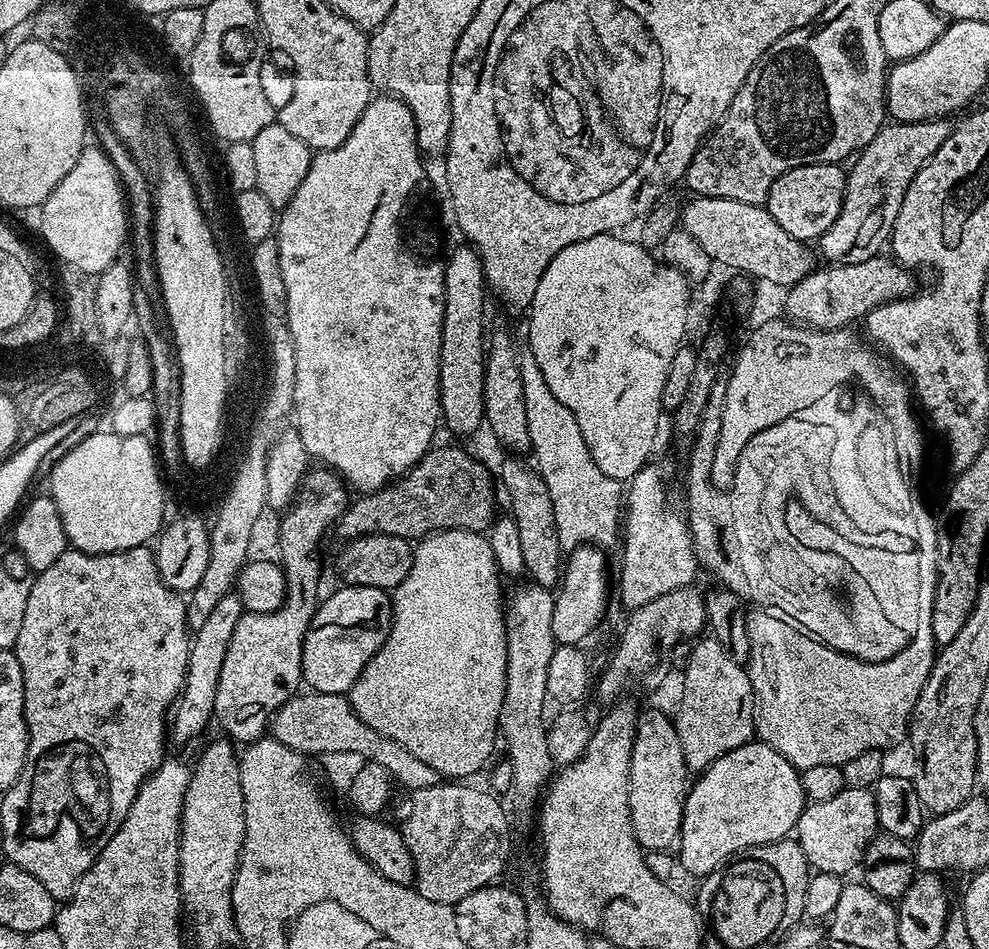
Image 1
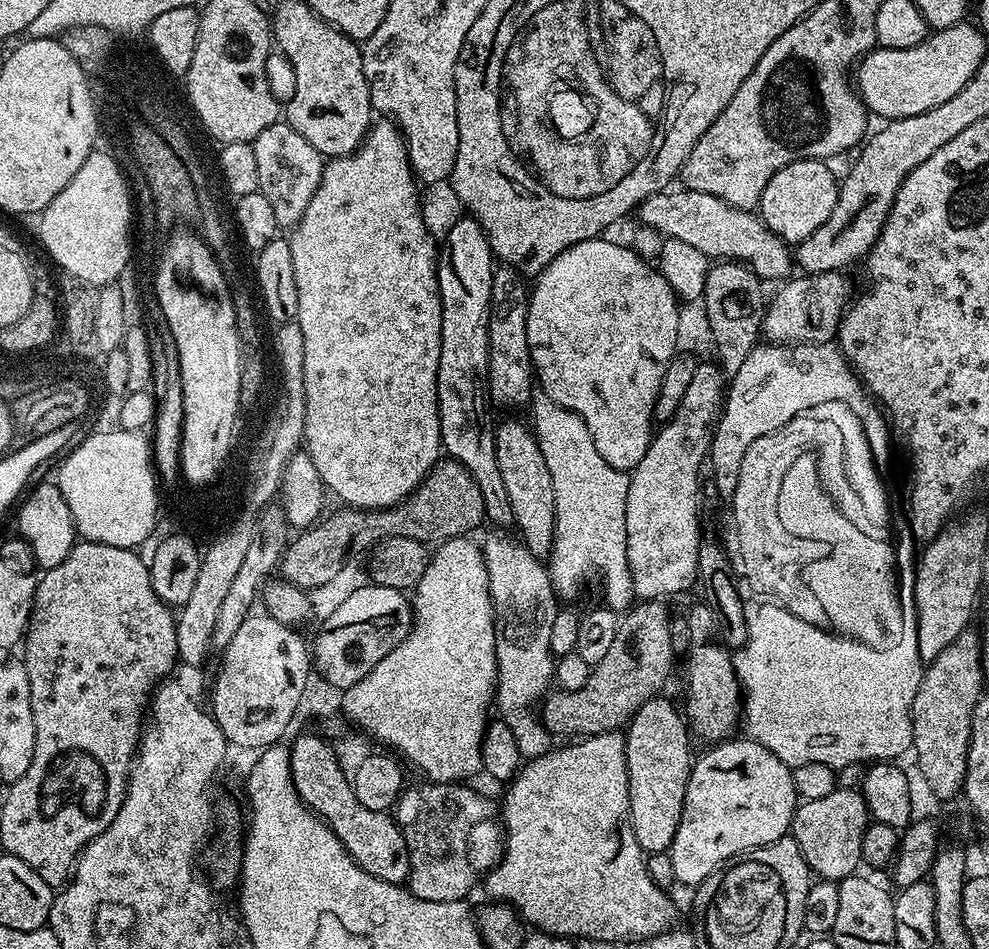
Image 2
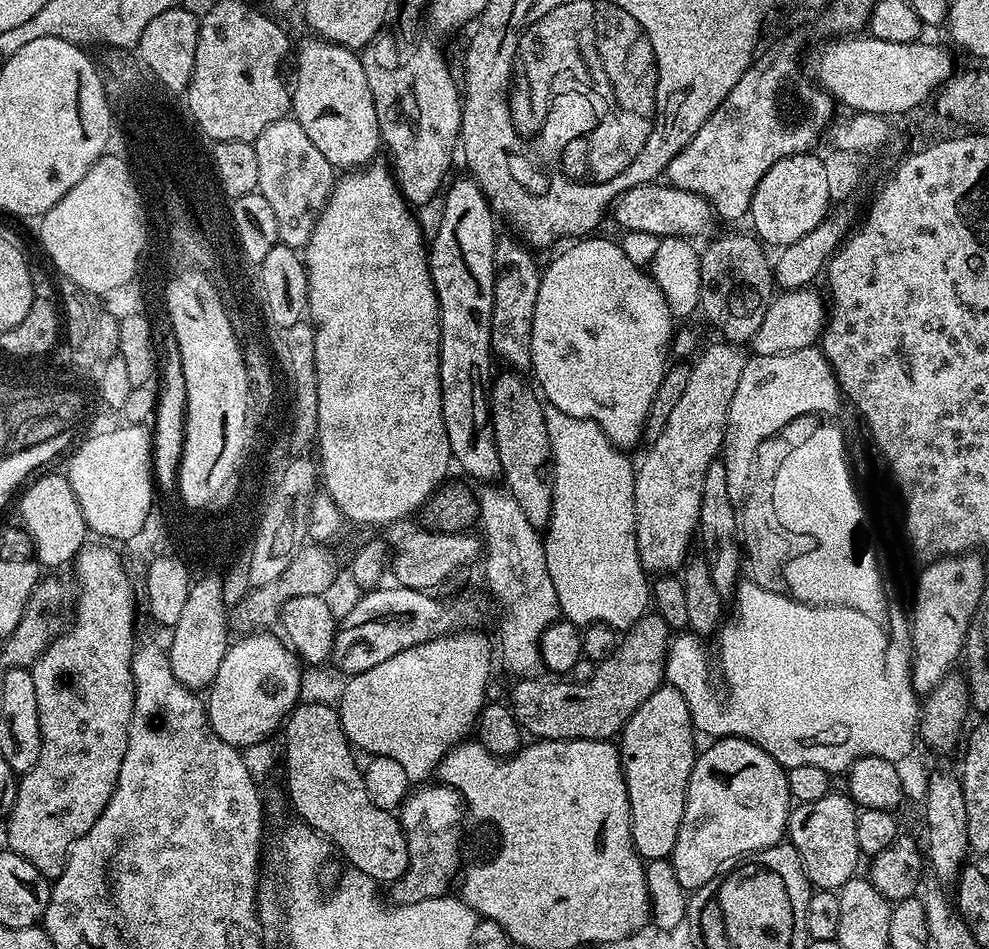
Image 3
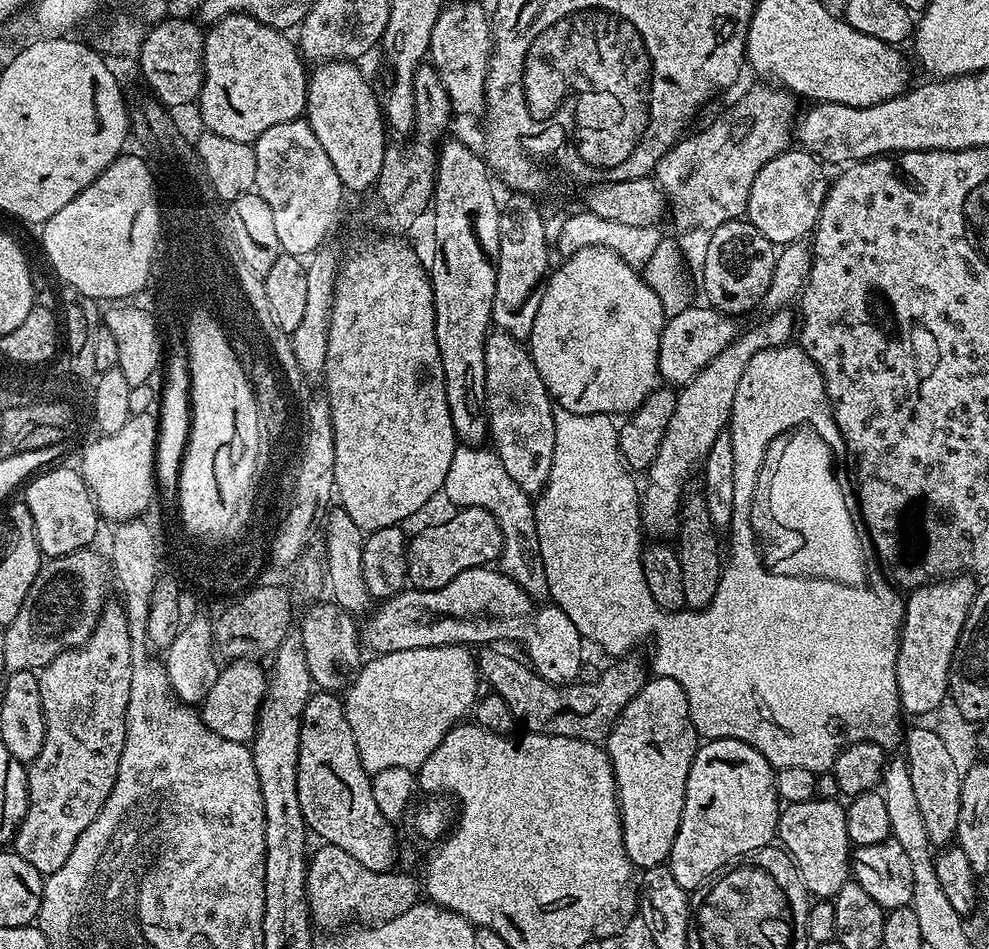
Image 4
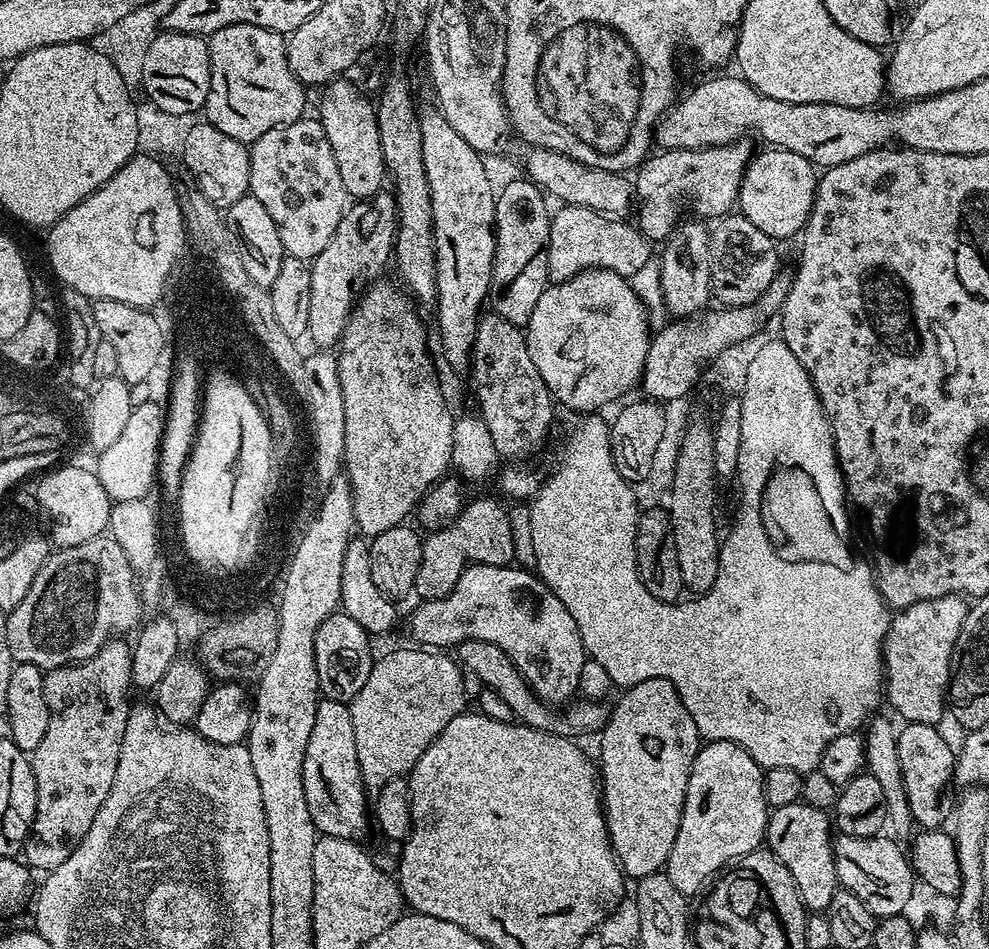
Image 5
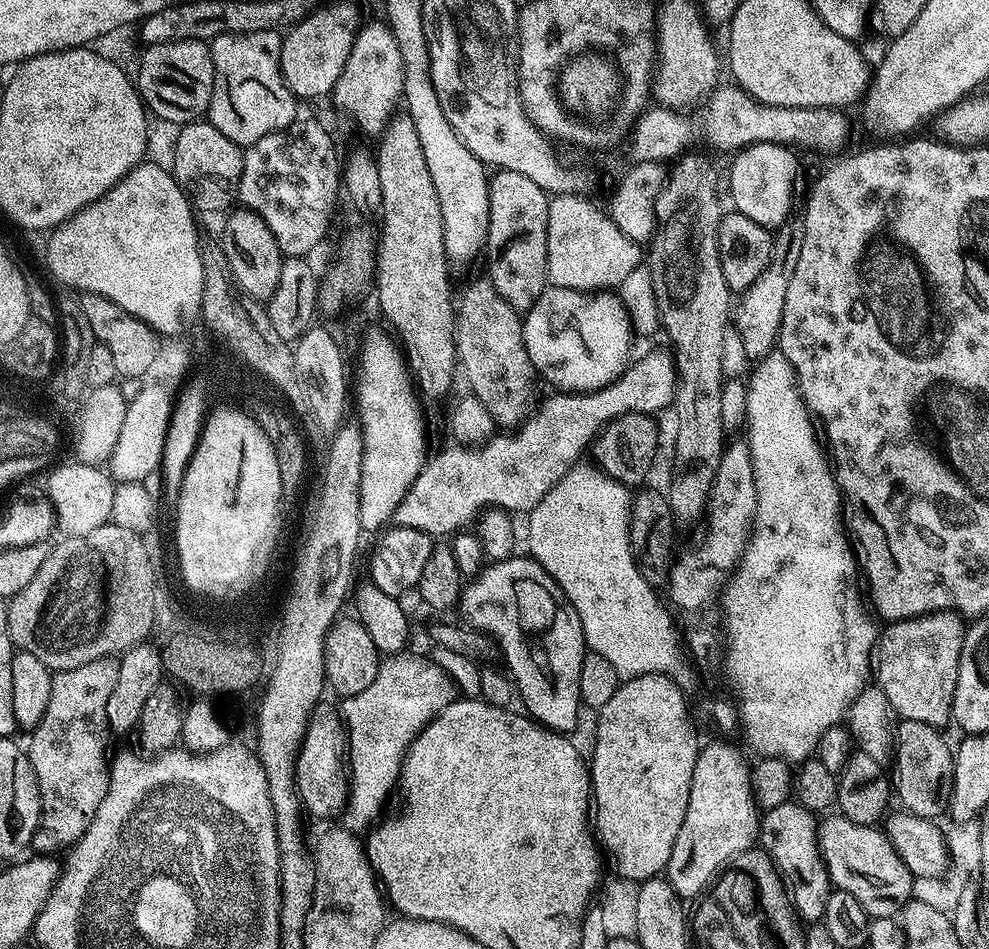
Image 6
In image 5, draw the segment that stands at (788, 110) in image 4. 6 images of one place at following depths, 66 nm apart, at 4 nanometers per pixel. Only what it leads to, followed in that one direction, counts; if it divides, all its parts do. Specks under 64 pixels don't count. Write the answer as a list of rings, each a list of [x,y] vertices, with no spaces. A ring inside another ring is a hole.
[[[741,138],[734,141],[732,144],[719,144],[713,148],[669,148],[667,150],[660,150],[656,153],[649,155],[648,159],[640,165],[639,168],[635,169],[634,172],[634,187],[636,190],[636,200],[638,201],[638,212],[640,208],[640,220],[638,220],[638,227],[640,232],[651,242],[663,242],[676,231],[678,227],[678,219],[676,220],[676,215],[679,214],[680,208],[684,208],[689,204],[693,208],[695,215],[700,218],[708,218],[704,216],[716,216],[715,218],[723,218],[733,211],[737,207],[738,201],[740,199],[740,183],[744,177],[744,172],[748,168],[748,161],[752,159],[754,155],[754,148],[748,145],[749,141],[747,139]]]

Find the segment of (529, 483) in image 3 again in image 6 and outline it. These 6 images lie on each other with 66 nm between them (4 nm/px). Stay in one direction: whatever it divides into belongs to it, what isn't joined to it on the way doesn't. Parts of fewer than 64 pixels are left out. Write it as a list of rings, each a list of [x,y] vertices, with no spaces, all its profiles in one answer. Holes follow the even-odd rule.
[[[490,282],[476,285],[468,294],[464,305],[459,305],[458,319],[456,322],[456,354],[459,363],[464,368],[464,376],[468,379],[471,395],[477,396],[490,410],[492,419],[497,425],[512,430],[523,425],[533,415],[537,407],[536,384],[538,385],[538,373],[530,362],[530,354],[526,350],[524,341],[524,321],[521,313],[516,312],[503,298],[496,293]]]

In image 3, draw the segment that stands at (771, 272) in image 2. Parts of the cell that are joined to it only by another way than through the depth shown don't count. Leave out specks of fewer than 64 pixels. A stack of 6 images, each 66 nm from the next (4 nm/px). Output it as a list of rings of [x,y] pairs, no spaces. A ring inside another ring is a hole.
[[[653,182],[634,186],[617,198],[610,212],[611,219],[616,219],[625,233],[642,231],[658,237],[683,236],[697,238],[712,228],[714,213],[711,204],[698,194],[681,188],[673,188],[667,182]],[[661,183],[661,184],[660,184]]]

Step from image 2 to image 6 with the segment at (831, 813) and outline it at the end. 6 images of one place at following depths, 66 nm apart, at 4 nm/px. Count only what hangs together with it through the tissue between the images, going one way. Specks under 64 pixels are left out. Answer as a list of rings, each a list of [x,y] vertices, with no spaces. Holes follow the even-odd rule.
[[[795,802],[767,809],[760,817],[758,844],[775,862],[781,878],[784,879],[788,894],[792,898],[792,906],[801,921],[823,921],[826,902],[834,891],[834,885],[828,876],[824,855],[820,853],[817,817]]]

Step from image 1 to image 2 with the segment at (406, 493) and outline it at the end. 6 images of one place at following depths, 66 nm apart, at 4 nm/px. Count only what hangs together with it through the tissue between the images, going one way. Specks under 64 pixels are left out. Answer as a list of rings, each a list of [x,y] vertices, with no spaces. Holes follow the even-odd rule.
[[[451,458],[439,461],[427,478],[403,500],[390,508],[341,508],[289,541],[281,555],[281,577],[305,590],[334,581],[352,552],[369,551],[390,537],[402,537],[423,544],[438,544],[456,536],[469,535],[485,521],[485,500],[478,484],[465,467]]]

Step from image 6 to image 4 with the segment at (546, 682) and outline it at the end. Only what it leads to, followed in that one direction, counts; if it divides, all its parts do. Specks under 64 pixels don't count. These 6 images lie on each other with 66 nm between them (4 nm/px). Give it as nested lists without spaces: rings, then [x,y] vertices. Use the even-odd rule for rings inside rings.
[[[492,566],[467,568],[462,570],[462,574],[458,574],[458,578],[454,578],[454,582],[446,582],[446,586],[438,590],[405,590],[376,606],[380,608],[373,607],[367,617],[369,620],[362,624],[362,640],[367,647],[369,644],[376,654],[419,648],[443,648],[445,644],[492,646],[500,642],[496,640],[517,640],[518,643],[524,644],[523,655],[527,663],[543,680],[547,680],[549,684],[572,684],[579,677],[580,664],[586,660],[586,641],[580,635],[578,626],[574,626],[574,622],[570,622],[570,618],[566,618],[566,614],[556,604],[548,602],[545,608],[536,608],[536,604],[537,601],[525,594],[518,582],[514,582],[505,572]]]

